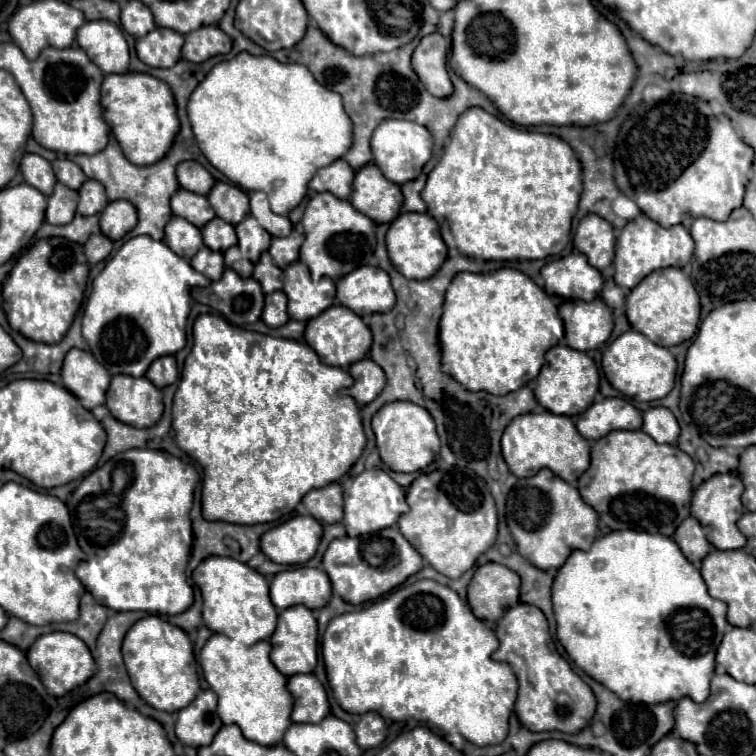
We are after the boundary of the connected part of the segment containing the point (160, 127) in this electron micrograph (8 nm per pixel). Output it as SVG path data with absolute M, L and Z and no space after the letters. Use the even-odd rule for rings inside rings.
M146 73L106 75L102 83L100 105L104 107L104 121L110 125L124 155L136 165L152 165L160 161L180 131L176 103L170 87Z

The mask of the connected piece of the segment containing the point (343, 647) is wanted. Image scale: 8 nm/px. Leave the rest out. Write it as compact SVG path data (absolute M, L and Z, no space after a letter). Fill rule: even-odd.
M420 579L412 585L406 587L398 587L396 591L392 591L386 597L380 597L376 601L372 601L368 607L360 609L360 611L352 611L352 613L342 613L338 617L334 617L328 623L328 629L324 633L322 639L322 653L324 653L324 665L326 665L326 675L328 675L328 683L332 687L334 699L338 701L338 705L348 711L348 713L368 713L368 711L376 711L380 713L386 721L408 721L408 719L416 719L416 721L424 721L424 723L432 723L436 725L442 733L460 733L464 739L468 739L474 745L496 745L502 743L508 735L508 719L510 713L514 709L514 701L516 701L516 675L512 671L512 667L504 661L494 661L490 659L492 653L498 649L498 639L496 633L492 629L486 627L486 623L478 617L472 615L468 603L464 603L458 593L446 585L440 585L432 579Z

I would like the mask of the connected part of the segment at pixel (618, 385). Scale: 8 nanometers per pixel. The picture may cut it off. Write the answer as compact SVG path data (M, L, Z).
M630 329L618 339L614 339L602 357L602 369L610 385L622 395L636 401L656 401L666 397L674 387L676 367L676 359L666 347L652 343L646 335L640 335L640 331L636 329Z

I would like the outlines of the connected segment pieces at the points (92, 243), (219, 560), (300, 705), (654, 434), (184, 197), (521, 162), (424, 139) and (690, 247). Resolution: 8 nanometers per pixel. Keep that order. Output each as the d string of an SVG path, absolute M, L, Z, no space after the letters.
M92 235L84 245L84 253L90 265L104 261L110 255L110 251L112 251L112 241L106 235Z
M208 557L208 559L204 559L204 561L202 561L202 563L194 569L192 579L194 579L194 583L200 587L202 597L204 597L204 611L202 611L202 617L204 617L206 627L208 627L208 629L212 629L214 633L222 633L222 635L226 635L226 637L228 637L230 647L234 647L234 649L245 649L243 647L240 648L239 645L246 645L246 647L248 647L248 645L254 645L254 643L258 643L258 641L270 639L270 635L272 635L272 633L274 633L274 629L276 629L276 619L278 619L278 613L276 613L276 607L274 607L274 605L272 605L272 601L270 601L270 595L268 595L268 581L266 581L266 577L264 577L264 575L260 575L256 569L248 567L246 563L240 563L240 561L230 559L230 557Z
M300 673L288 679L288 689L294 695L292 721L296 723L320 723L328 713L328 697L322 683L314 673Z
M652 407L644 413L644 433L648 433L656 443L670 443L676 445L680 427L674 413L666 407Z
M186 189L176 191L176 195L172 197L172 213L178 217L184 217L196 227L204 227L204 223L216 217L216 213L212 211L212 205L204 195L198 195Z
M472 107L468 109L464 115L460 115L456 127L452 129L450 135L450 143L444 147L444 155L442 159L436 163L436 167L432 169L432 173L428 175L426 187L422 191L422 199L428 205L428 215L434 217L440 225L444 243L450 249L458 249L462 255L472 257L472 259L484 259L484 261L514 261L514 259L546 259L550 255L558 255L568 239L570 239L570 229L572 229L572 217L576 213L578 201L580 201L580 193L582 193L582 171L580 171L580 161L576 159L572 147L562 141L556 135L544 135L538 131L526 131L514 125L508 125L504 121L500 121L498 117L490 115L488 111L480 109L480 107Z
M384 119L370 141L372 153L374 153L374 163L384 171L386 179L392 179L392 183L406 183L416 179L422 173L422 167L430 161L432 157L432 135L428 133L426 127L406 121L406 119Z
M638 215L636 219L628 221L628 225L622 229L618 235L616 243L616 257L614 257L614 267L616 275L614 281L620 287L632 289L636 287L648 273L662 269L662 267L684 267L694 253L694 241L684 225L672 225L664 229L656 221L648 219L646 215Z

